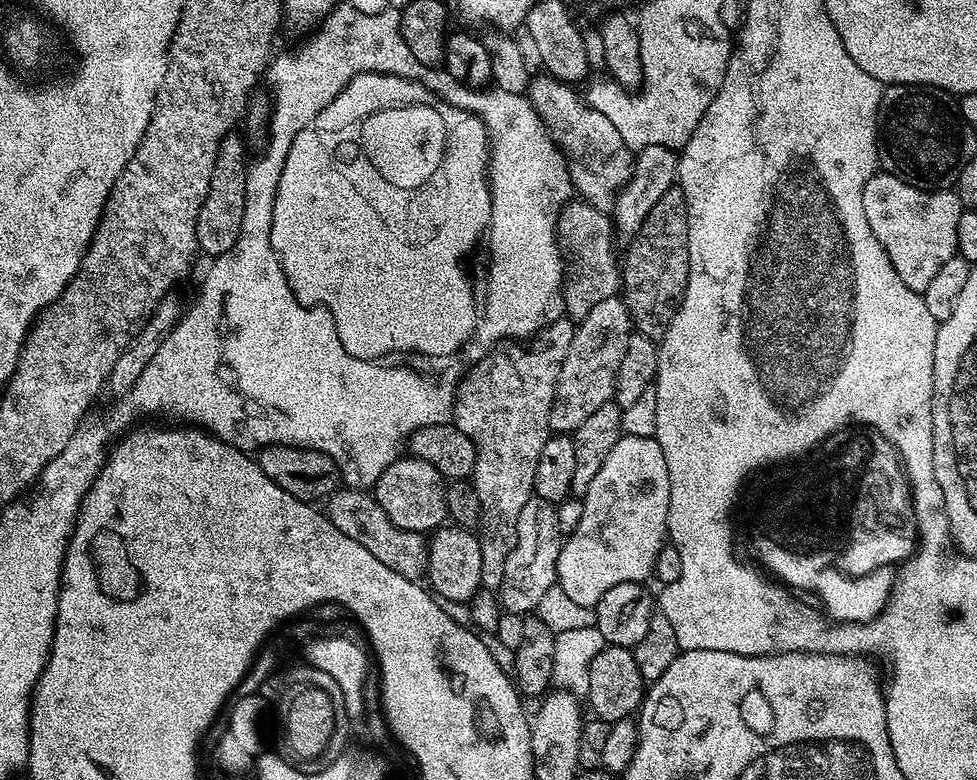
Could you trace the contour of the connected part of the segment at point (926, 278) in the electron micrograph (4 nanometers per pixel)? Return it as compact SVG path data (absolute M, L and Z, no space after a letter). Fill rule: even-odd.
M918 186L916 204L888 204L888 200L868 200L862 202L862 210L866 210L866 222L870 222L870 230L874 230L874 238L886 250L898 278L910 286L910 290L924 293L946 262L957 255L958 217L956 204L959 198L952 200L955 191L948 190L945 196L934 196L932 188Z

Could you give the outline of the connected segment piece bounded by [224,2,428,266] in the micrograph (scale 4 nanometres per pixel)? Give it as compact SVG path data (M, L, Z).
M346 2L337 3L329 16L320 21L318 27L307 37L305 44L297 46L293 52L284 52L281 56L273 55L266 68L266 84L272 87L270 91L270 115L266 120L268 145L264 148L264 156L253 159L246 174L246 202L242 206L242 230L238 230L238 242L230 246L224 255L233 266L238 266L243 260L257 260L257 258L276 259L276 251L270 246L270 226L274 222L275 194L278 190L279 179L282 178L282 166L286 166L286 154L290 154L290 142L298 138L300 131L306 127L326 106L338 98L338 94L363 72L377 72L387 76L397 76L407 80L417 80L421 84L424 70L428 64L418 62L410 46L406 46L406 38L400 32L400 12L389 6L378 14L364 14L362 10L354 10Z

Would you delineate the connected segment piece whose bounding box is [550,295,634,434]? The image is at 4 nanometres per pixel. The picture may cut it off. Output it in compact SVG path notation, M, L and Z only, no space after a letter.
M619 295L606 298L606 302L598 302L586 318L576 324L576 333L570 342L570 350L566 350L566 358L562 362L562 370L558 374L558 386L554 394L554 406L550 406L550 429L556 434L574 434L594 410L606 406L608 400L616 394L618 366L622 366L622 354L626 354L626 342L634 331L628 308Z

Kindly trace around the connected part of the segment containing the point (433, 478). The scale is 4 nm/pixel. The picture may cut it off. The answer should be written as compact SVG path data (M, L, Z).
M411 454L382 470L382 478L378 478L374 486L374 495L378 506L386 510L386 518L390 518L390 522L402 530L431 534L448 520L444 477L438 470L434 470L434 466L430 466L430 462L422 462Z

